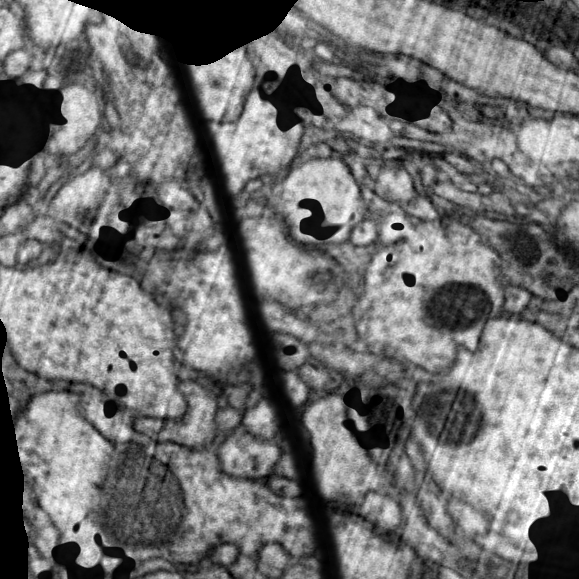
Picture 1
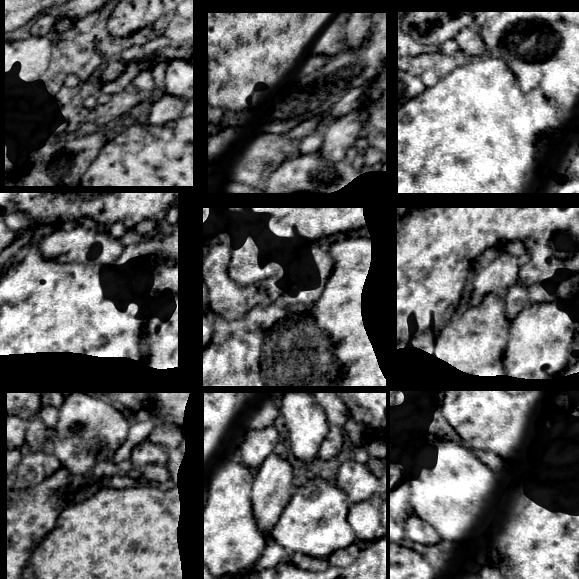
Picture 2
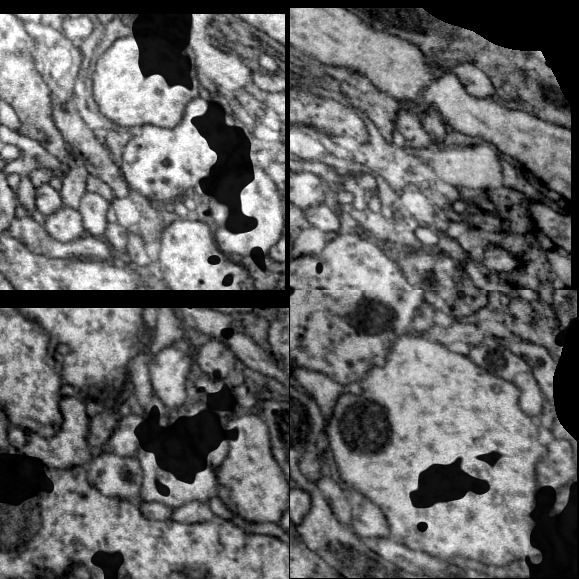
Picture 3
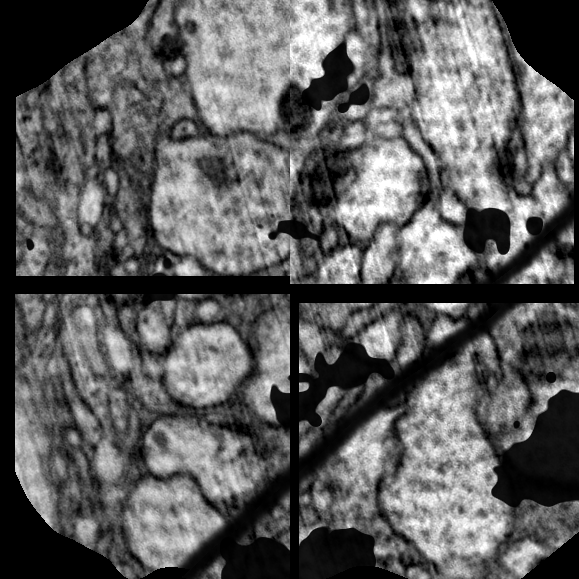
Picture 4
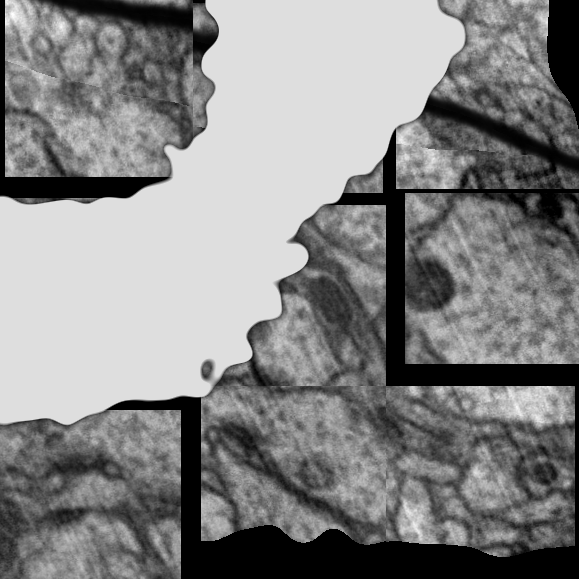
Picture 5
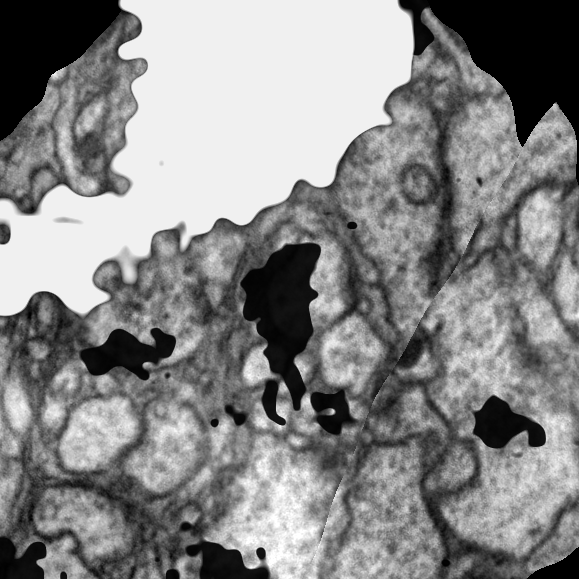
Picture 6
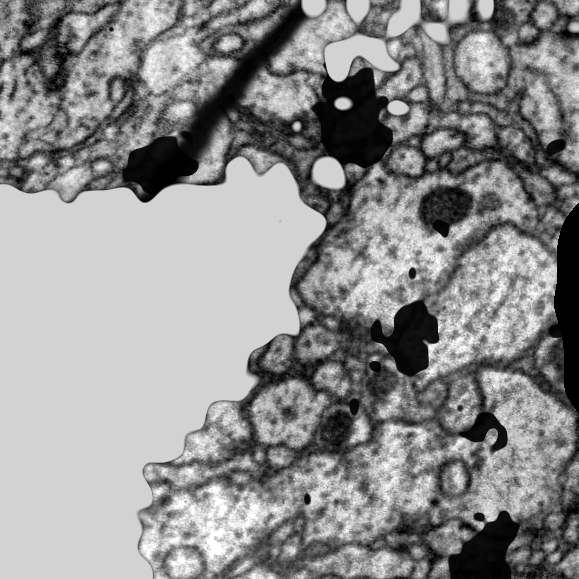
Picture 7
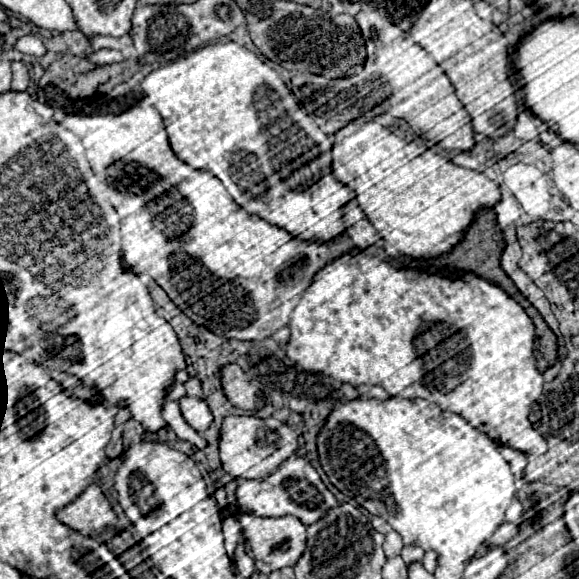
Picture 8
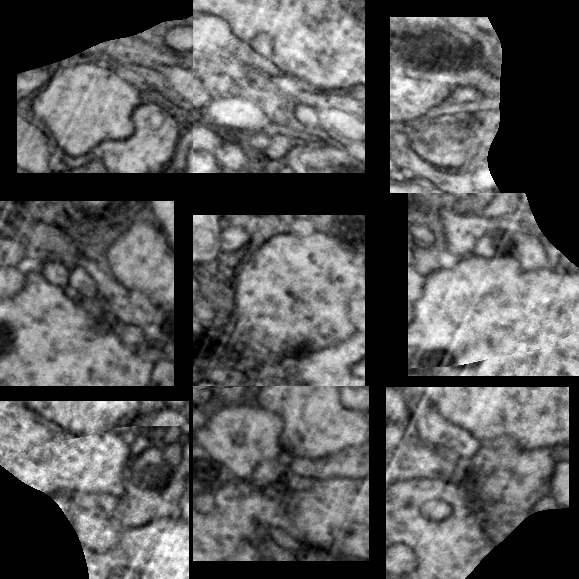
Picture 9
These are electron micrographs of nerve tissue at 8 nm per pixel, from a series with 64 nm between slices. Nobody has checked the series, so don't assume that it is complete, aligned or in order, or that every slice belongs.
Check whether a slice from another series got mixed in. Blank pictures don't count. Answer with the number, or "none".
8

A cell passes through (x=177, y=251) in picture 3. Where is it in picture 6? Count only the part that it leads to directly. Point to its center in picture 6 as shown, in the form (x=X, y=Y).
(x=170, y=451)

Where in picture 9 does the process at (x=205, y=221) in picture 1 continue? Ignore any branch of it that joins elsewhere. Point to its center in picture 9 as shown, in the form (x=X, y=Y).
(x=2, y=281)

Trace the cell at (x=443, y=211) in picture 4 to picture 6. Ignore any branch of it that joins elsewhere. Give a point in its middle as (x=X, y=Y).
(x=374, y=293)

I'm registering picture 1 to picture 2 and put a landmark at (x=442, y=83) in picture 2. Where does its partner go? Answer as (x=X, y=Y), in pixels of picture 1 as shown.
(x=551, y=336)

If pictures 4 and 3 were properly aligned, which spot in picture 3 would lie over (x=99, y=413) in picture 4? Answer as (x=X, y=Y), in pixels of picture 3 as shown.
(x=272, y=97)

